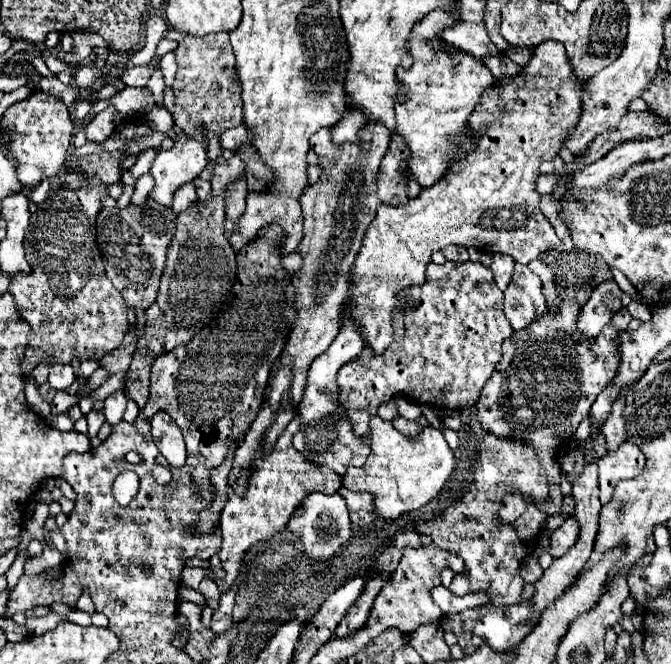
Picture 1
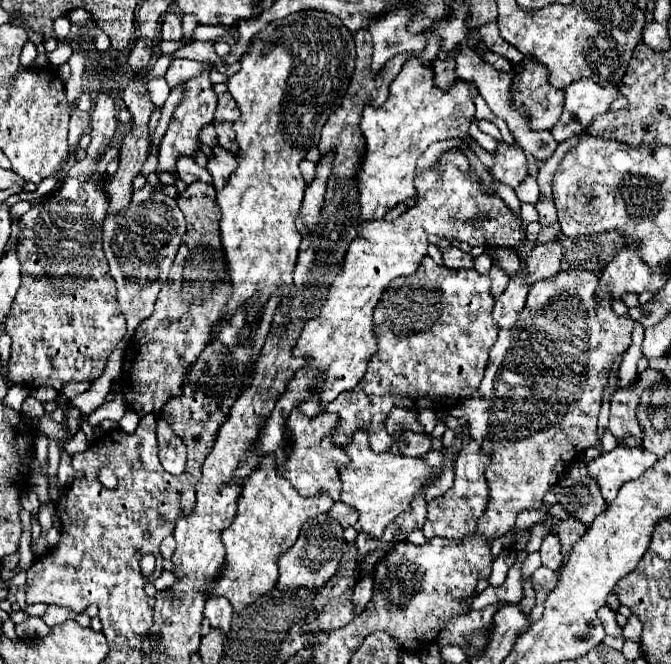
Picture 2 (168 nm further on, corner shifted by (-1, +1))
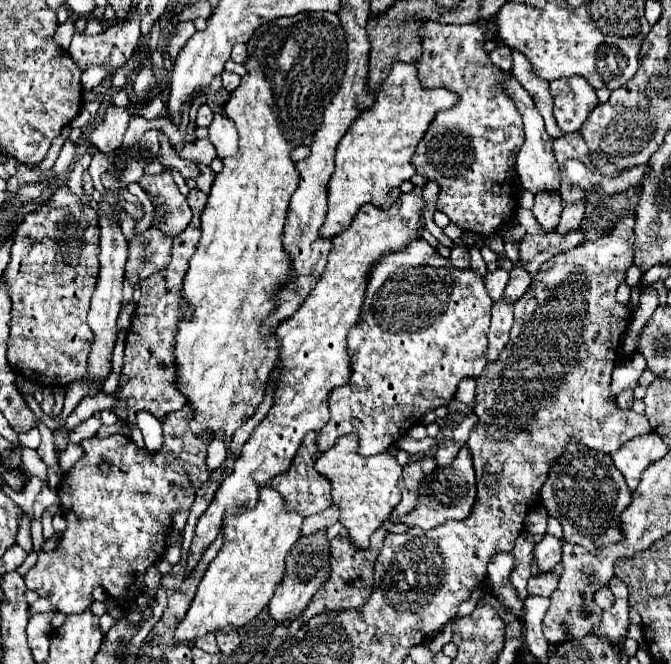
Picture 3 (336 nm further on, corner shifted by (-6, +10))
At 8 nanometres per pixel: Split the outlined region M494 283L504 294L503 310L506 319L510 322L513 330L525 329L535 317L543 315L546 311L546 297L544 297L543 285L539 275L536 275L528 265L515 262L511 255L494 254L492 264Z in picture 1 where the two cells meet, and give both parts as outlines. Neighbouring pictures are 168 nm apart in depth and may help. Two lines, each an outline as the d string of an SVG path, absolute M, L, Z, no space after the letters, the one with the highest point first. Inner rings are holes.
M494 254L490 270L492 270L494 283L500 291L505 291L512 278L515 261L511 255Z
M515 262L512 278L503 291L503 310L513 330L525 329L546 311L546 297L539 275L528 265Z

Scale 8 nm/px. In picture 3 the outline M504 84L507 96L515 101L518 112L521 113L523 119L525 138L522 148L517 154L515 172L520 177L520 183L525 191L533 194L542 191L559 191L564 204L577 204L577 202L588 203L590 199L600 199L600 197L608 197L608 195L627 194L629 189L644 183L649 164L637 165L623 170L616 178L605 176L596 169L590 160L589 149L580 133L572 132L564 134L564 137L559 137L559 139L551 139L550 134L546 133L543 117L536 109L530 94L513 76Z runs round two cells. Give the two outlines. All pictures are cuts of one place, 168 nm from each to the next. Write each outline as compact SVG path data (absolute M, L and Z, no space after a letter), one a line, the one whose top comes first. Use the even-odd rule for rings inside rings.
M515 77L509 78L504 83L507 91L507 96L515 101L518 112L521 113L523 119L523 132L525 138L523 140L522 148L519 149L515 162L515 172L520 177L520 183L525 191L529 193L538 193L542 191L555 191L560 189L561 175L558 162L554 158L553 143L550 134L546 133L543 117L538 112L534 105L534 100L530 94L516 81Z
M578 132L564 134L564 137L555 139L553 143L554 158L558 162L561 183L559 193L562 201L565 203L577 204L577 202L588 203L590 199L600 199L600 197L608 197L608 195L627 194L629 189L634 188L638 184L643 184L645 173L649 170L649 164L637 165L628 170L623 170L619 177L607 177L596 169L590 160L589 149L584 139Z

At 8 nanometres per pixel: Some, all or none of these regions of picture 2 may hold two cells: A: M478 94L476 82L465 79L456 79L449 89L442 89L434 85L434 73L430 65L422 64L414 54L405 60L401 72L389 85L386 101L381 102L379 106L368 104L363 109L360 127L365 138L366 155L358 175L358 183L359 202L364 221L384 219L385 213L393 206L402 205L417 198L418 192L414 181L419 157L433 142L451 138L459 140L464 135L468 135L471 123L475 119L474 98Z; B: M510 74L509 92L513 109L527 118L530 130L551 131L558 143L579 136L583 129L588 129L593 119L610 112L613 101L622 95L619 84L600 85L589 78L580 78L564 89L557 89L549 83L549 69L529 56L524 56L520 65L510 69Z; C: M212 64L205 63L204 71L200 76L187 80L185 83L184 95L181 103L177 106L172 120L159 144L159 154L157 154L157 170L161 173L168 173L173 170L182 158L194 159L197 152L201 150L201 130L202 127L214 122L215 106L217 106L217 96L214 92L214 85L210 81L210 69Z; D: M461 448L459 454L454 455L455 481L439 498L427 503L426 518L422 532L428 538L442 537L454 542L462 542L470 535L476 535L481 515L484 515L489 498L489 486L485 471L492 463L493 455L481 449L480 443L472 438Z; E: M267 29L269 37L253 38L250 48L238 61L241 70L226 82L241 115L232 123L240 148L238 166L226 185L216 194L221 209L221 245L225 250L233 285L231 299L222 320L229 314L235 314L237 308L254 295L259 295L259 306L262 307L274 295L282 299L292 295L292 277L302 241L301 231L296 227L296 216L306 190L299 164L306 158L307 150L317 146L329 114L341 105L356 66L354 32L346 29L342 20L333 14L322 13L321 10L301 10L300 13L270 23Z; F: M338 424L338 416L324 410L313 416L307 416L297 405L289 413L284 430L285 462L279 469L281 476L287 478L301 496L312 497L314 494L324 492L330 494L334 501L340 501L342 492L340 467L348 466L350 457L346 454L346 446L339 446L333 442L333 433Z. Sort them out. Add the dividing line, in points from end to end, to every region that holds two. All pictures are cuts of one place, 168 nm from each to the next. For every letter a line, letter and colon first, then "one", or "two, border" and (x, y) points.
A: one
B: two, border (563, 89), (563, 107), (551, 130)
C: one
D: one
E: one
F: one

